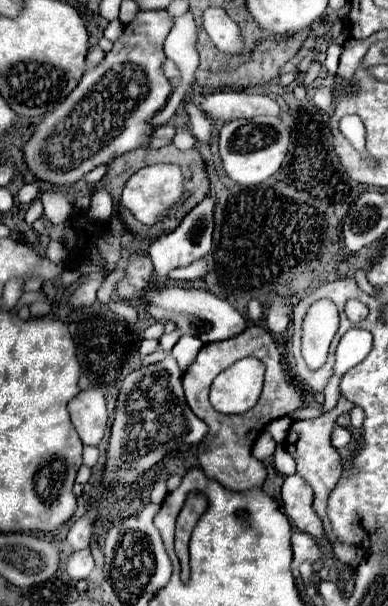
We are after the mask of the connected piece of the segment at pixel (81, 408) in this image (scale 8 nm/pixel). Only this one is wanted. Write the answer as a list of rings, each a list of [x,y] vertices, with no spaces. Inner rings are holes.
[[[89,388],[69,402],[73,426],[85,446],[99,446],[107,430],[107,402],[97,388]]]

